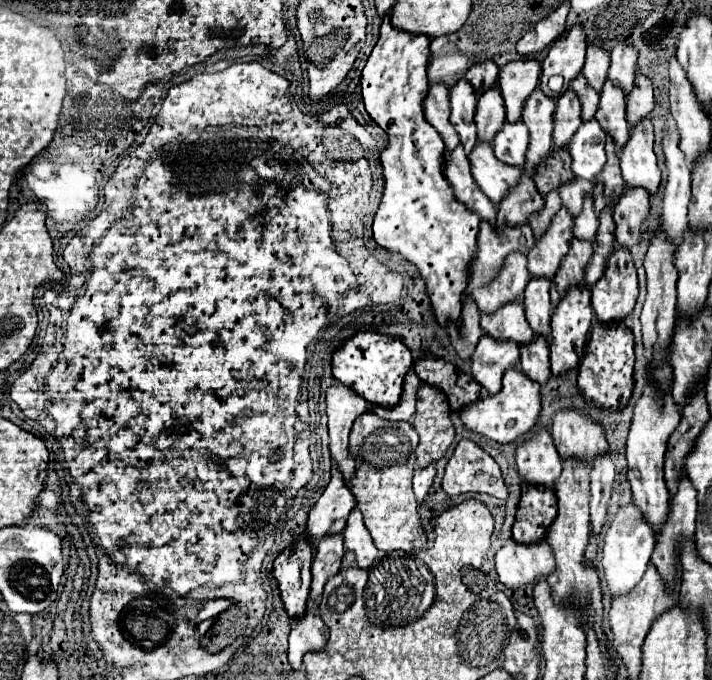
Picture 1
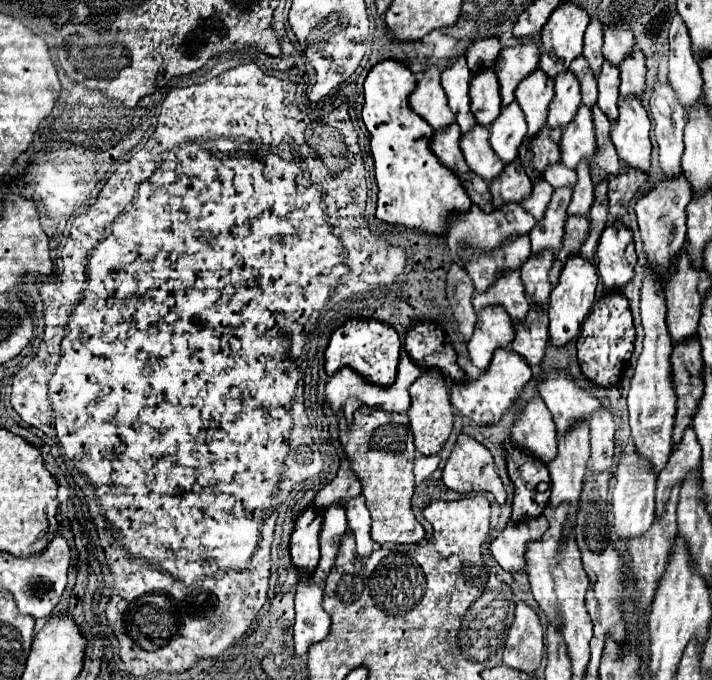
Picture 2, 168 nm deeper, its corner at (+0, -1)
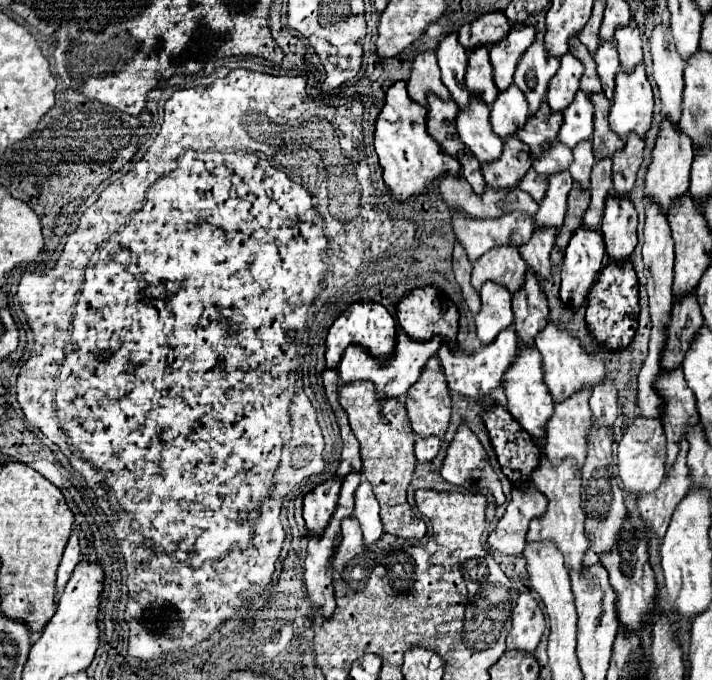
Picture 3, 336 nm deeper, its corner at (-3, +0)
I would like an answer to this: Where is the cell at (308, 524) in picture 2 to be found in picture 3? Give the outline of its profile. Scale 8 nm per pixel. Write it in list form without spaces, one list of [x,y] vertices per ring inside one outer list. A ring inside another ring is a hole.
[[[330,477],[304,497],[304,521],[312,533],[322,533],[336,509],[342,479]]]

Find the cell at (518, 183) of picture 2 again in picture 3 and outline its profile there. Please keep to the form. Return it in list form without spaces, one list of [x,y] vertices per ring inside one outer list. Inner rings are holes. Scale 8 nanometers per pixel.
[[[504,139],[504,149],[500,159],[492,163],[482,163],[482,175],[488,187],[516,187],[520,179],[532,167],[532,155],[520,139]]]

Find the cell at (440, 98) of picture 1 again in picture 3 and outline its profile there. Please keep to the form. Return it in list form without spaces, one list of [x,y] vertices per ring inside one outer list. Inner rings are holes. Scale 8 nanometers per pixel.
[[[434,51],[418,53],[412,63],[412,77],[408,81],[408,95],[416,99],[416,103],[426,105],[426,93],[432,91],[442,99],[450,97],[450,91],[440,79],[440,67],[436,63]]]

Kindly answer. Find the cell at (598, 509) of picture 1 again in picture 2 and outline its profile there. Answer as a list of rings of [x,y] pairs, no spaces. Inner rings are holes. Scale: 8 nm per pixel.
[[[601,408],[589,418],[591,428],[591,472],[611,472],[613,466],[613,434],[615,424],[611,414]]]

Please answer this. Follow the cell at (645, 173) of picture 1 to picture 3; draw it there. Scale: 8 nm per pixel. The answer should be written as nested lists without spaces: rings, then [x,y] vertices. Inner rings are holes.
[[[644,63],[632,71],[620,69],[610,107],[610,129],[620,135],[620,139],[626,139],[628,133],[644,137],[652,123],[652,107],[654,93],[650,81],[646,79]]]

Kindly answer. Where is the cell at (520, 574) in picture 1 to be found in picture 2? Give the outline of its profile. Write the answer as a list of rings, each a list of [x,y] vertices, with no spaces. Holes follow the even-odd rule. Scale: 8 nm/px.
[[[545,516],[533,518],[529,522],[521,522],[521,524],[509,522],[507,528],[489,544],[489,552],[503,570],[523,572],[527,544],[541,540],[545,532],[547,532]]]

